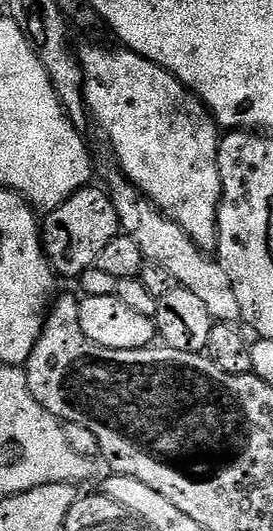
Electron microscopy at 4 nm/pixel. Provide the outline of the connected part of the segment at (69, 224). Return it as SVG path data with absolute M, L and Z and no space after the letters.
M82 187L71 194L59 207L48 210L40 222L41 245L45 256L53 265L54 274L80 278L83 271L94 268L99 259L99 251L111 243L121 233L119 215L115 203L111 203L104 188Z

